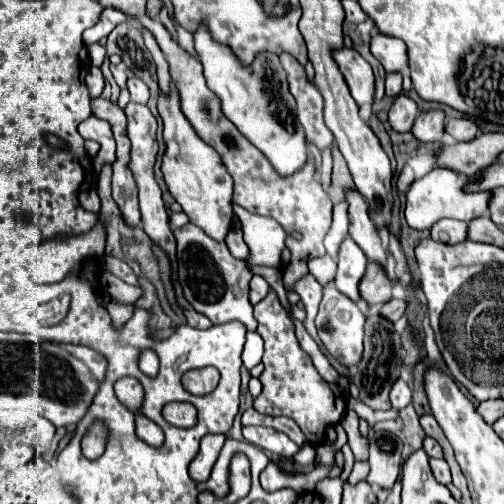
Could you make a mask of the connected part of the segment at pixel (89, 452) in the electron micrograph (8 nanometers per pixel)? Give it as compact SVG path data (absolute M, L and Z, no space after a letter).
M97 421L89 427L88 432L94 433L86 433L85 440L83 440L83 454L85 454L85 458L89 458L89 460L95 460L95 458L99 458L101 454L103 454L103 450L105 450L108 429L106 426Z

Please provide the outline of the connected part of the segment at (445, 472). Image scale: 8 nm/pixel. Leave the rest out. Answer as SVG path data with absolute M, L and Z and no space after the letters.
M431 458L429 462L431 462L431 470L433 470L435 480L437 480L439 484L445 484L445 486L447 486L447 484L451 482L451 472L449 472L447 462L443 462L443 460L435 460L435 458Z

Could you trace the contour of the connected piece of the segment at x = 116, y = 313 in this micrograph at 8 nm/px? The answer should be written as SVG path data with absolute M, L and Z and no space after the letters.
M109 302L107 304L107 312L109 312L109 316L111 316L111 320L113 320L113 328L117 330L117 328L121 328L131 316L133 316L133 306L123 306L123 304L115 304L115 302Z

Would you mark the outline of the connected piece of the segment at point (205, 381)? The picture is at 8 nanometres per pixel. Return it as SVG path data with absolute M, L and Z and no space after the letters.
M213 366L189 370L183 374L183 386L193 395L202 396L211 393L220 379L219 371Z

